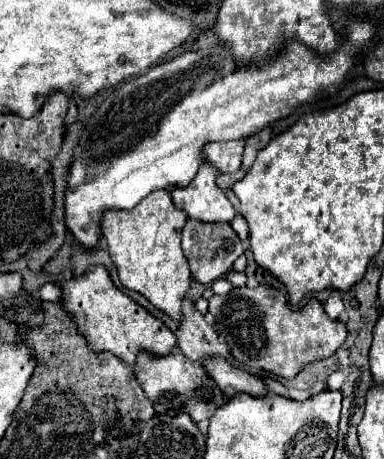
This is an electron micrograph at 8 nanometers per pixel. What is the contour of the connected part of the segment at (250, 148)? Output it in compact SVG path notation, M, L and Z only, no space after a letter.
M266 128L266 130L262 130L260 134L256 134L256 136L252 136L252 138L246 140L244 160L242 160L242 168L244 168L244 170L250 170L250 166L252 166L254 158L256 158L256 154L258 154L258 150L262 150L262 148L270 142L270 138L272 138L272 132L270 132L270 128Z

